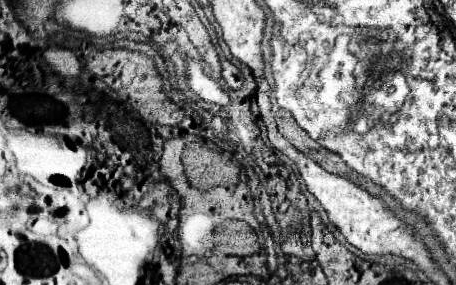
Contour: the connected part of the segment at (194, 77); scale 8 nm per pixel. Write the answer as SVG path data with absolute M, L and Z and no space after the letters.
M191 59L189 75L187 75L187 85L189 85L189 89L193 89L193 91L195 91L201 99L205 99L205 101L211 101L211 103L217 103L217 105L227 105L227 103L229 103L227 91L223 89L221 83L213 81L211 77L207 77L207 75L203 73L201 61Z

